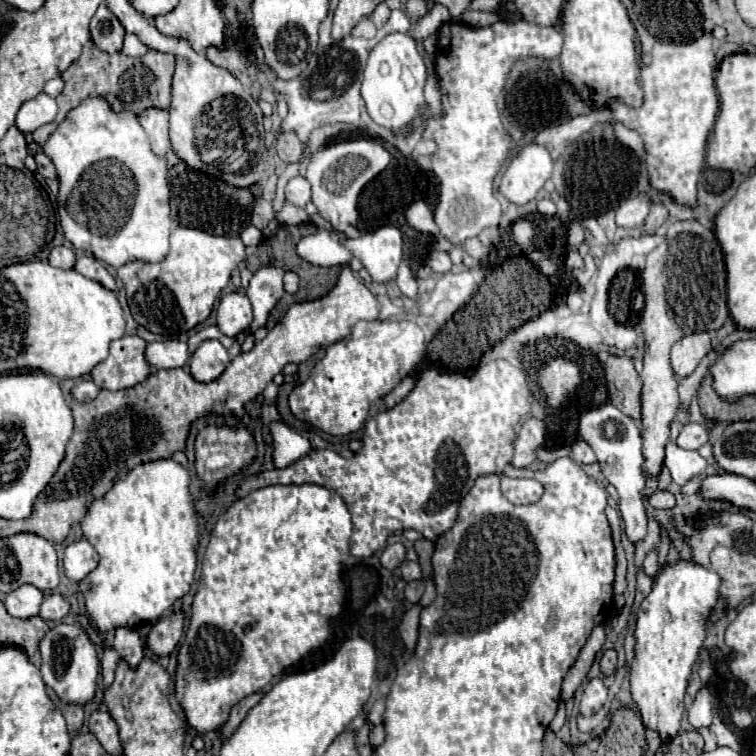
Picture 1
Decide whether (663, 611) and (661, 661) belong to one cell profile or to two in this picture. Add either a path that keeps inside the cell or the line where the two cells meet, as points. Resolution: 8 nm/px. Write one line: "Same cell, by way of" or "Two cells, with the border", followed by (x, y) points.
Same cell, by way of (648, 635)

